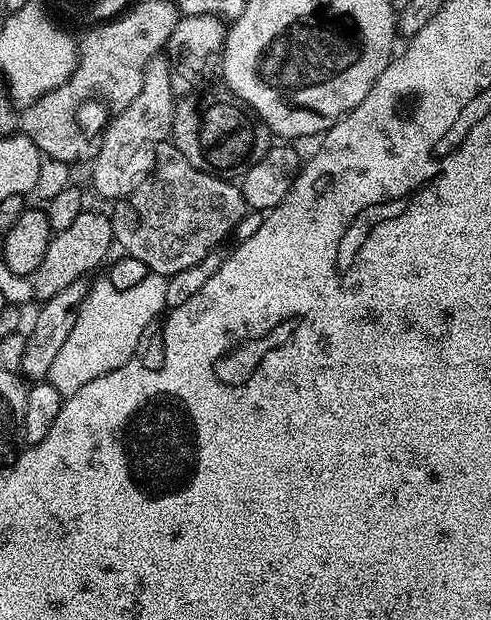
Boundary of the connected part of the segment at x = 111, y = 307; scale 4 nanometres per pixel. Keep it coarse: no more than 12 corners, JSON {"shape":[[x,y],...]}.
{"shape":[[167,277],[92,283],[46,383],[66,398],[125,366]]}

